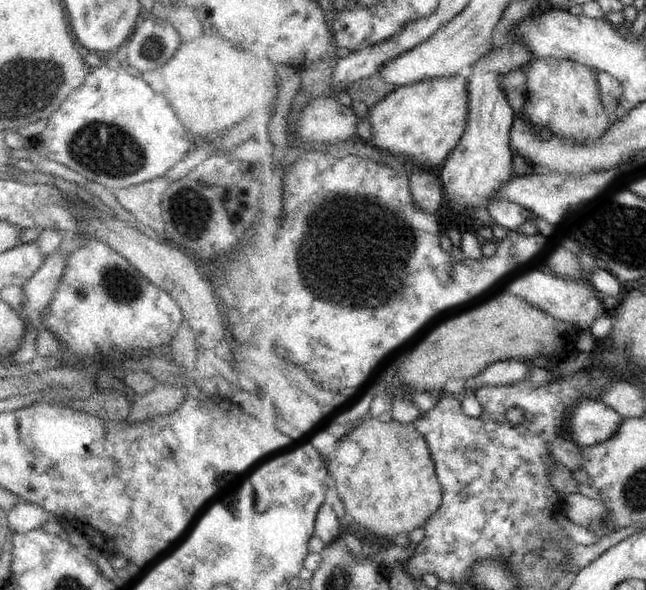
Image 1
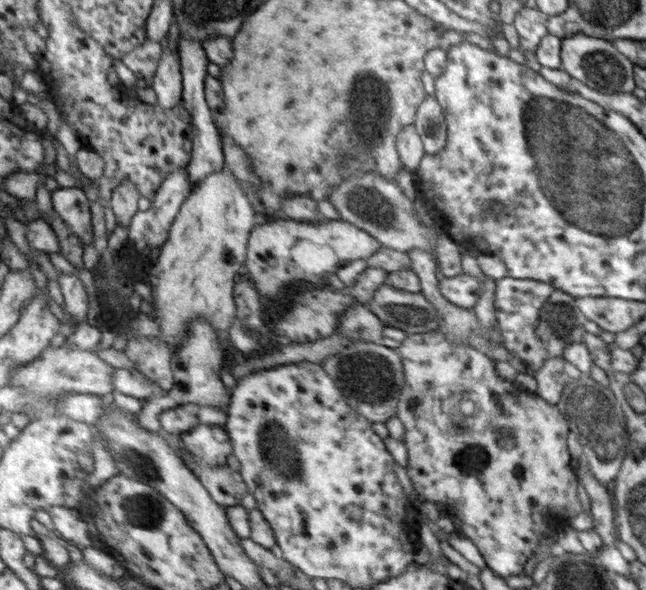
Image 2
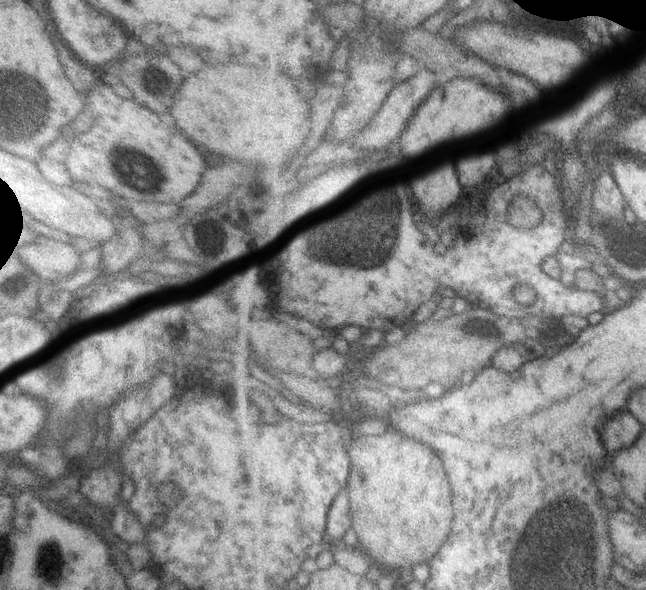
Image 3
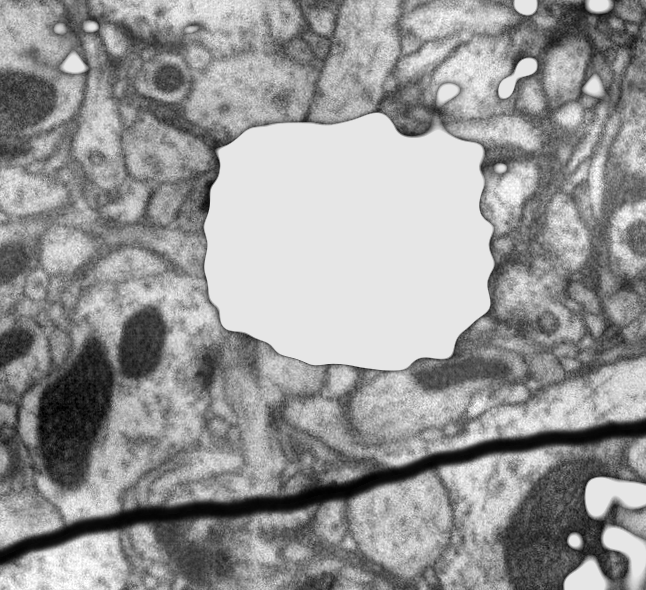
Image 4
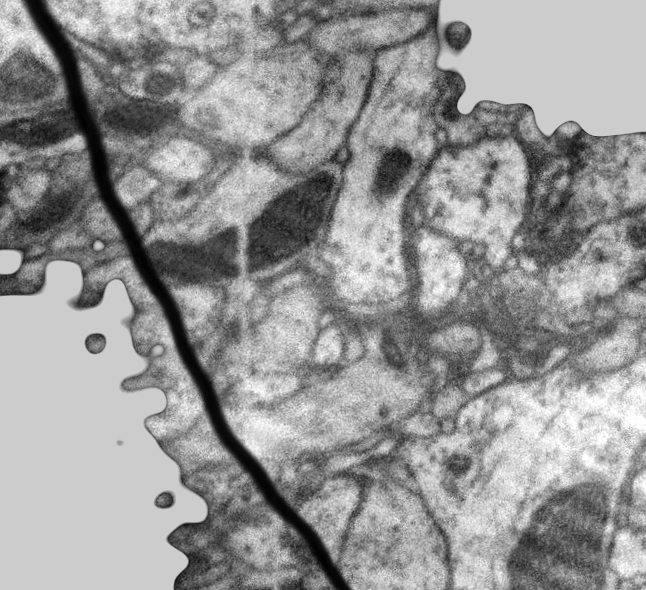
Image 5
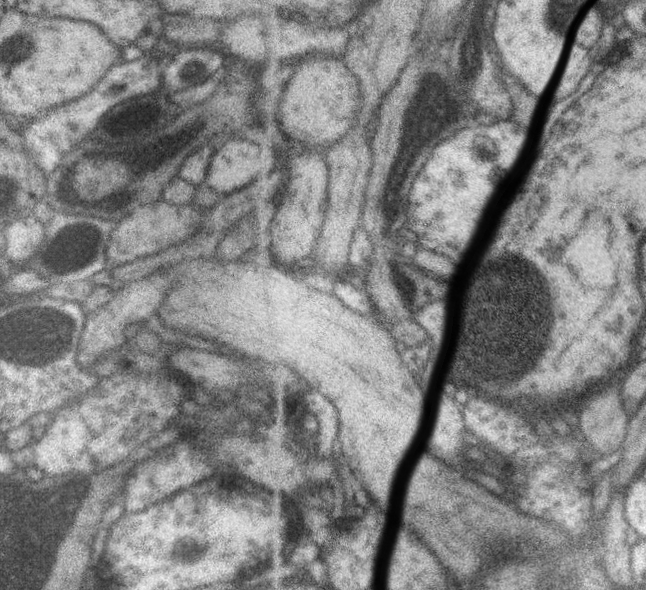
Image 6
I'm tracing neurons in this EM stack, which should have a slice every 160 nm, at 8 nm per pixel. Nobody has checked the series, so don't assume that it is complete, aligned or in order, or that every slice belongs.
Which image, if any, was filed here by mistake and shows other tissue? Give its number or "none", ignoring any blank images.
2

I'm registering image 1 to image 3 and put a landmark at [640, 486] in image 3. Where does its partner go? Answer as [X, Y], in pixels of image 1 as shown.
[634, 478]

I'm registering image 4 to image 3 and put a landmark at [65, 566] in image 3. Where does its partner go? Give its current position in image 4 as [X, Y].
[68, 558]

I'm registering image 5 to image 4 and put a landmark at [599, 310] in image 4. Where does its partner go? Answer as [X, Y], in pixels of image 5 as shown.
[586, 299]

